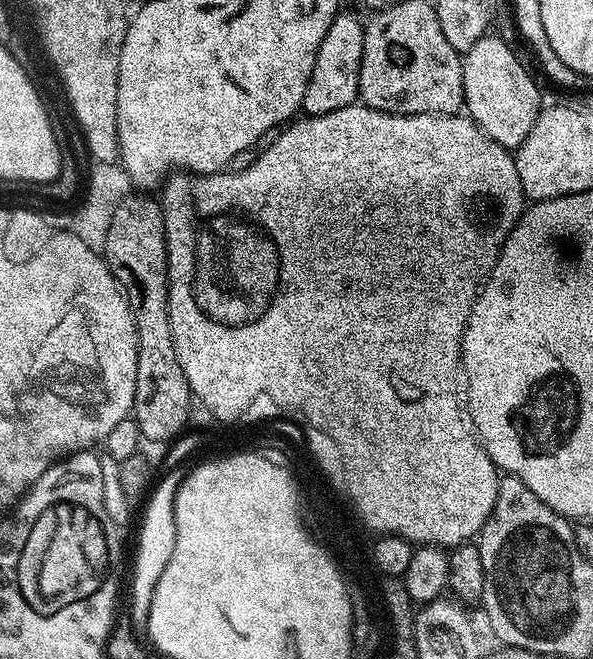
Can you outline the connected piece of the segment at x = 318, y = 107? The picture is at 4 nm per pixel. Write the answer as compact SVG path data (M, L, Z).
M337 11L330 30L326 30L326 38L322 38L322 46L318 46L318 58L314 58L314 70L310 74L302 105L307 115L330 114L330 110L342 110L342 106L357 103L360 95L360 67L364 53L365 29L365 21L360 21L354 13Z

